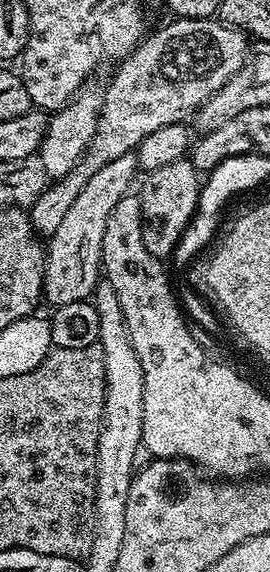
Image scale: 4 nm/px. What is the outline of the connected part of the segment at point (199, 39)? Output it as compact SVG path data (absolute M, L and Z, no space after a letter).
M175 18L172 21L155 33L144 35L133 51L118 61L116 68L119 69L108 82L107 92L102 93L103 105L90 146L69 174L48 183L43 193L29 205L31 225L40 237L54 234L69 206L76 201L78 192L97 170L137 149L153 130L186 121L247 63L249 38L241 30L229 27L218 18Z

